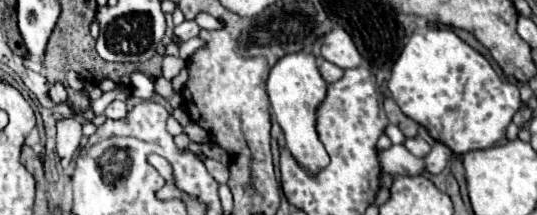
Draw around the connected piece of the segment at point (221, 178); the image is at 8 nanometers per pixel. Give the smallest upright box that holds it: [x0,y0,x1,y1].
[205,160,229,184]

